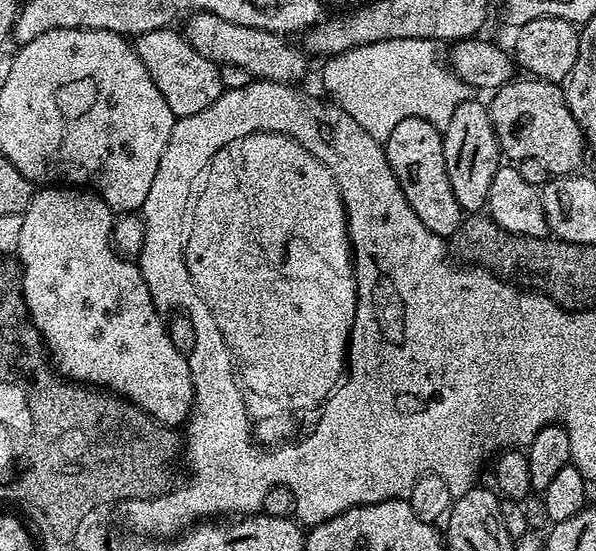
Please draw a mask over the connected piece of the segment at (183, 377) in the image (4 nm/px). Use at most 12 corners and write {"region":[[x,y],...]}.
{"region":[[93,191],[21,218],[22,298],[58,377],[164,427],[194,407]]}

